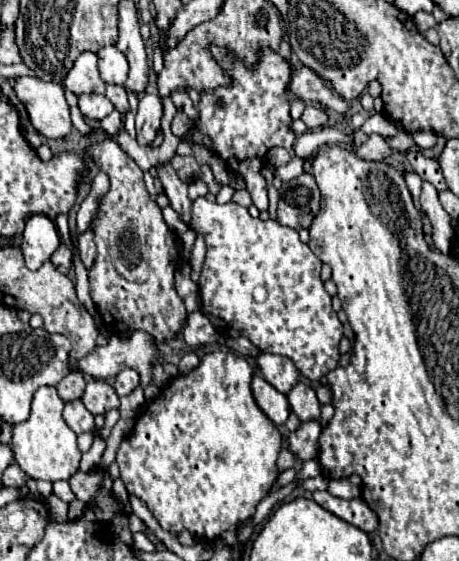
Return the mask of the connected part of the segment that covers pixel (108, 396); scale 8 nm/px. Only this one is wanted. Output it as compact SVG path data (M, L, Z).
M98 379L88 381L86 391L82 395L82 403L94 415L104 415L110 409L120 407L120 399L118 399L114 387L110 387L106 381L98 381Z

